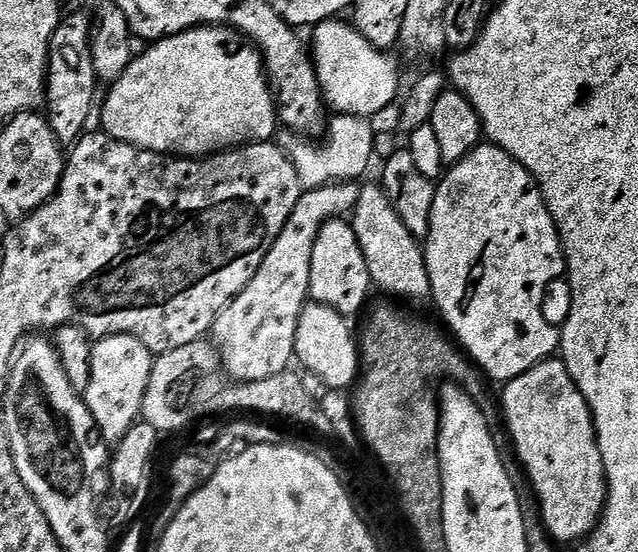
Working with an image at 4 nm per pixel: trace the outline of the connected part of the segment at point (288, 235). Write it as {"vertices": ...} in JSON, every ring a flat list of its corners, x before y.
{"vertices":[[353,182,324,184,321,188,302,191,299,202,295,202,295,210,291,210,291,218,287,218,287,226,283,226,279,238,275,238,275,246,271,246,267,258,263,258,255,278,251,278,245,289,221,311,216,324,213,325,211,340,221,356,221,365,234,381,271,378,286,371,294,363,299,318,310,299,311,256,315,250,315,240,319,238,319,230,327,220,340,220,352,213,360,193,361,188]]}

